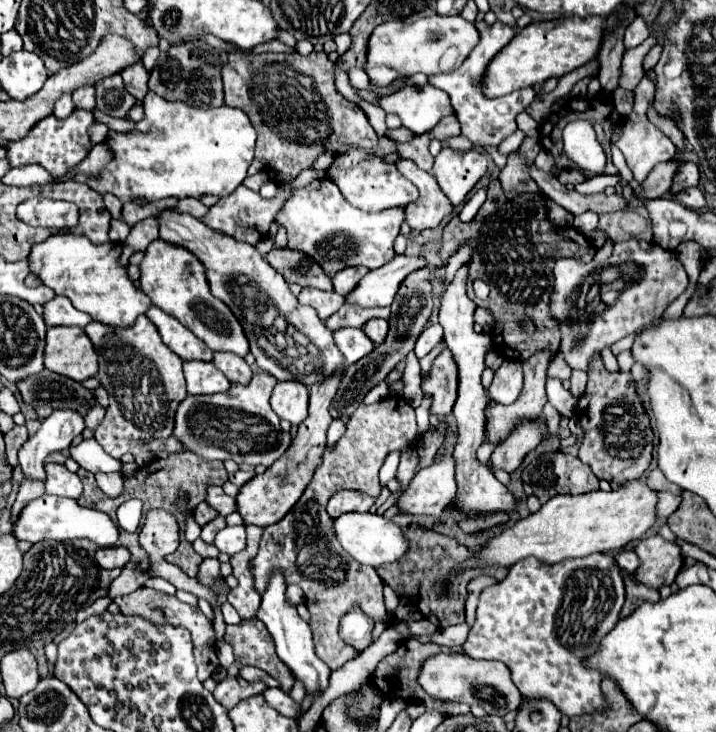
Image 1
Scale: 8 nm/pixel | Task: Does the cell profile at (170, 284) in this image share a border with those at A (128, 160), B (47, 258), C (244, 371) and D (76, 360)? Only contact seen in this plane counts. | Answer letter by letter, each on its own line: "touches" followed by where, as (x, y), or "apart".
A: apart
B: touches (145, 294)
C: touches (229, 352)
D: apart

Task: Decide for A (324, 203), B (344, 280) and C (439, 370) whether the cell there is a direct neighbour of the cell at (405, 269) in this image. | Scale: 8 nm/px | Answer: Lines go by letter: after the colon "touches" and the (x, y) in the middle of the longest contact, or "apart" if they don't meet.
A: touches (383, 265)
B: touches (358, 284)
C: apart

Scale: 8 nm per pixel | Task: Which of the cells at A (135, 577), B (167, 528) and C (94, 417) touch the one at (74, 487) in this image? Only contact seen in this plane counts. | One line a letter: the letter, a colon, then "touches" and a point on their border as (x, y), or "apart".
A: apart
B: apart
C: apart

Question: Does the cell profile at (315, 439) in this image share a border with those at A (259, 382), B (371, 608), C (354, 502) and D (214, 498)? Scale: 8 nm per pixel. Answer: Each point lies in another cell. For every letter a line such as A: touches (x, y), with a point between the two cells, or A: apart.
A: touches (282, 454)
B: touches (303, 491)
C: apart
D: touches (236, 504)

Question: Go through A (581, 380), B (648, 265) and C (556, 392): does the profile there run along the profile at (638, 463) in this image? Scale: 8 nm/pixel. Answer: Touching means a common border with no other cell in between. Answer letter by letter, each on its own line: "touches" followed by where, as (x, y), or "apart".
A: touches (585, 385)
B: touches (591, 359)
C: touches (575, 407)

